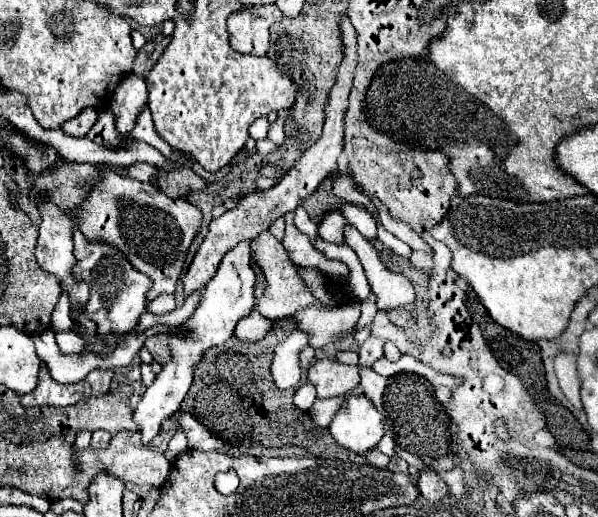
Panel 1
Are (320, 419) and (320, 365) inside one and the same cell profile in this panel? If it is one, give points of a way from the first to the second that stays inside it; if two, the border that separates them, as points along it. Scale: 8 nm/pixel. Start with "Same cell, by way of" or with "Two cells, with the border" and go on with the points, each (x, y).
Two cells, with the border (317, 399), (331, 399), (345, 394), (350, 395)

